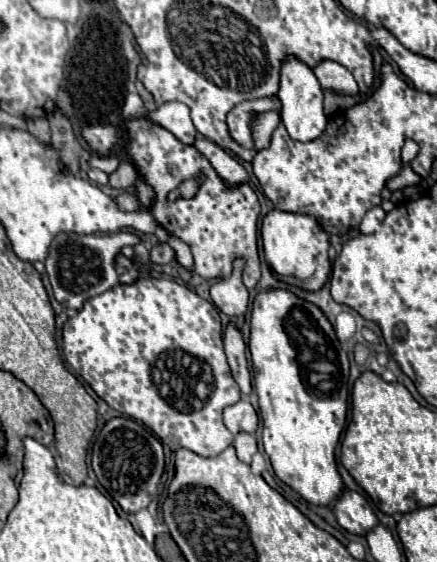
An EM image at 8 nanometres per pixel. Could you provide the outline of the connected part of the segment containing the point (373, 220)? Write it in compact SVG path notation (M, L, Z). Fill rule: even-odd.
M373 207L373 209L369 209L367 215L363 217L363 221L361 221L361 225L359 225L359 231L361 231L361 233L373 233L373 231L379 229L379 225L383 223L383 219L385 219L385 211L383 211L381 207Z

